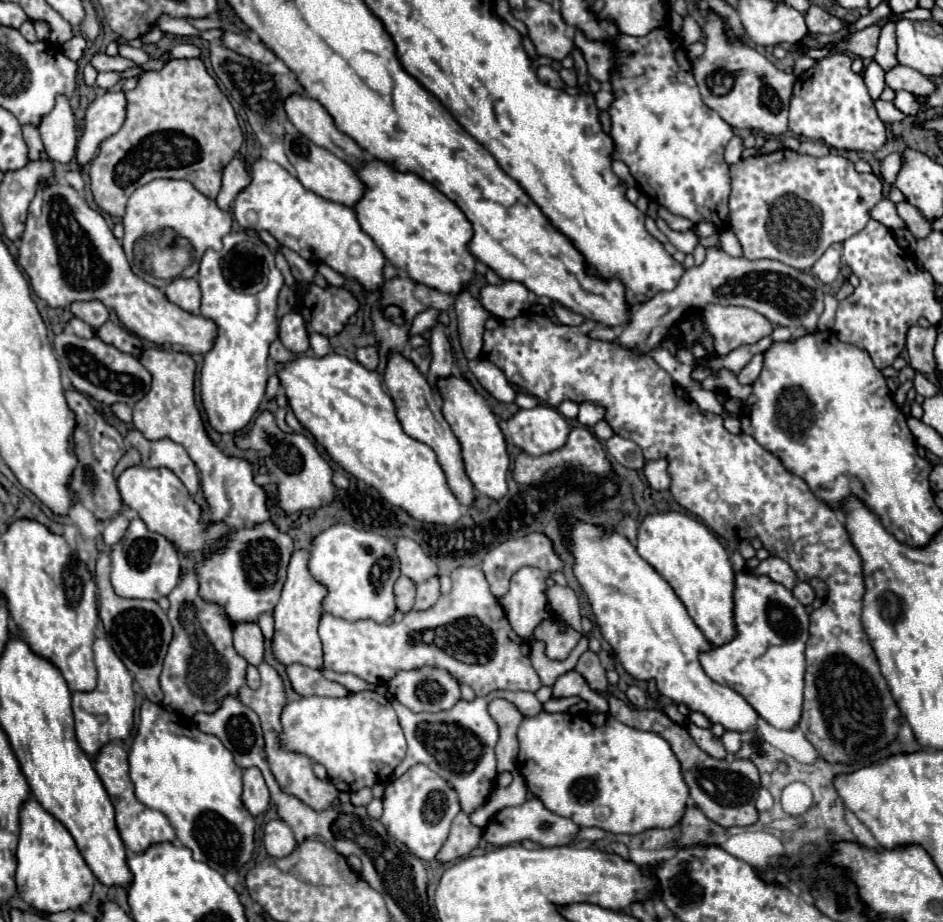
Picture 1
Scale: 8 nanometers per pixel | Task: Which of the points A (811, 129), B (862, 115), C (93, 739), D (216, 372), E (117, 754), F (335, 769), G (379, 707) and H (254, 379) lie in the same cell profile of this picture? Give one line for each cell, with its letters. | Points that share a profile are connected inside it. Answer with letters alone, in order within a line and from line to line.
A B
C
D H
E
F G

